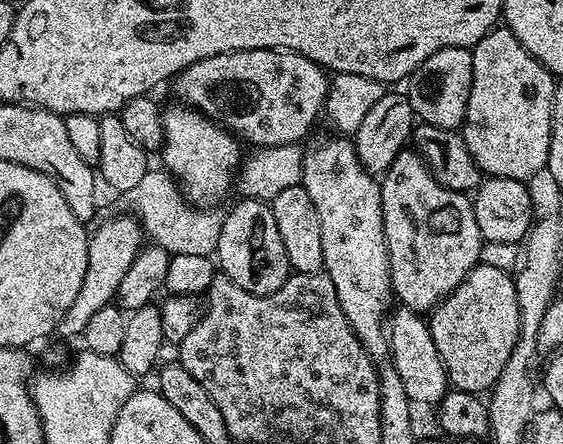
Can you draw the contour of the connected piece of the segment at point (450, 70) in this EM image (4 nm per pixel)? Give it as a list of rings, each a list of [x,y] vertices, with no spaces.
[[[444,47],[436,51],[436,55],[428,55],[428,59],[424,59],[424,63],[410,74],[404,92],[421,124],[457,130],[466,120],[468,95],[472,95],[471,50]]]

